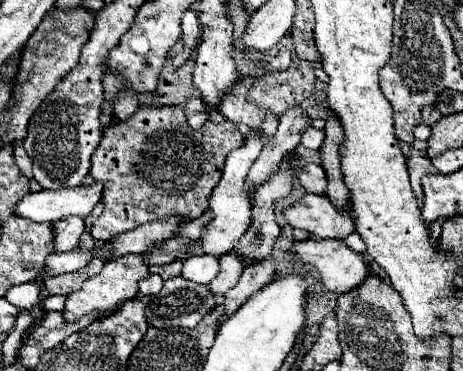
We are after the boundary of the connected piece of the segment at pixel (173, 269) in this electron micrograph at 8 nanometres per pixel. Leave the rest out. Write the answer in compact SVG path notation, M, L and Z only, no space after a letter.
M175 259L173 263L163 265L163 267L149 267L149 271L151 271L151 273L159 273L163 279L169 279L169 277L179 275L179 273L181 273L181 267L183 267L181 259Z

